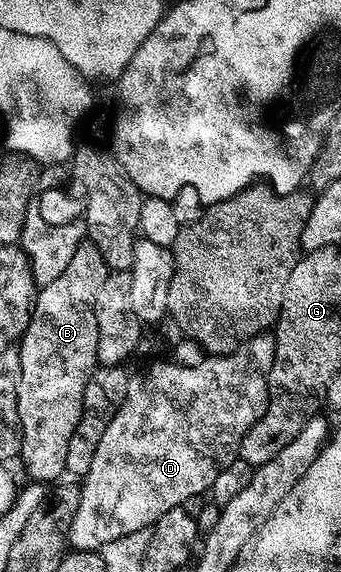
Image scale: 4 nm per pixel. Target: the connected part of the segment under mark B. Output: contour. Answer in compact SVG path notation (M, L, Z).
M79 244L65 271L38 289L31 321L23 339L18 341L21 358L21 382L17 382L18 459L23 460L23 468L32 481L55 482L67 471L65 457L69 438L73 438L73 430L77 430L77 422L81 422L85 386L89 386L99 364L95 296L100 293L108 271L105 258L101 258L101 250L95 244Z

